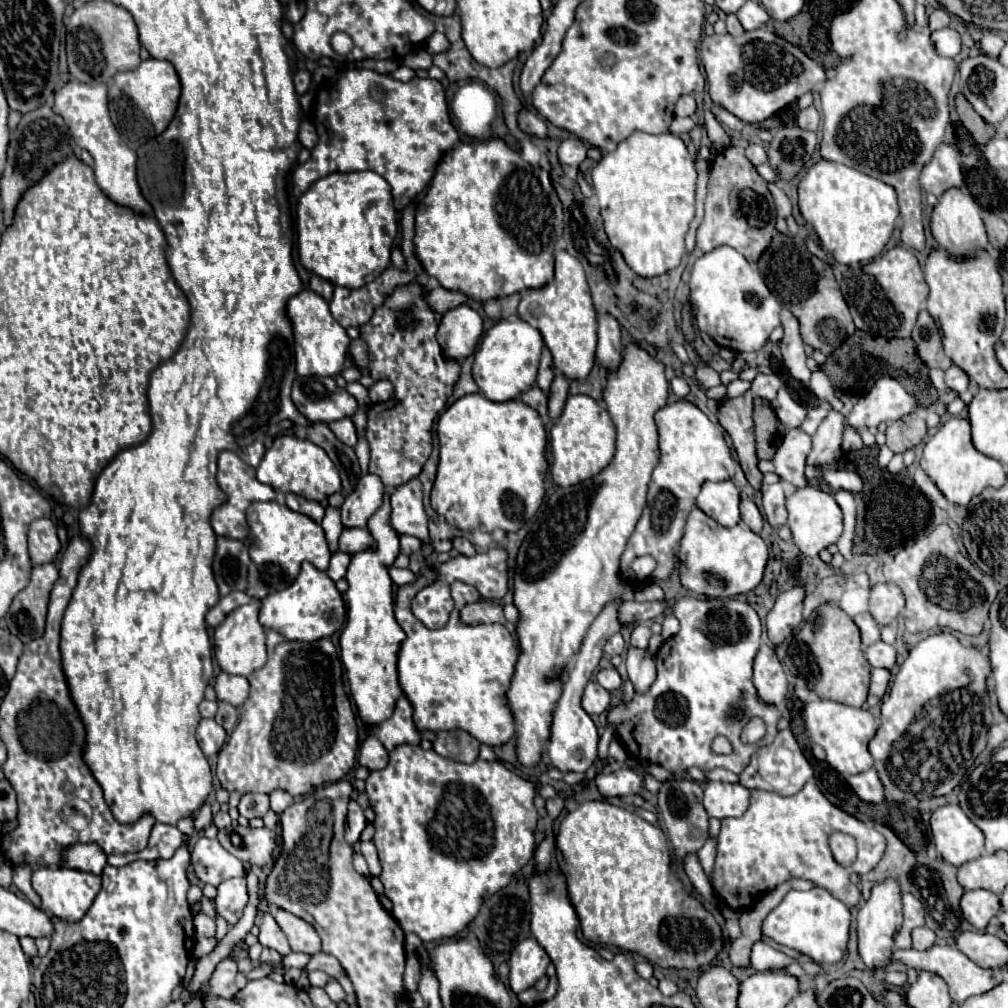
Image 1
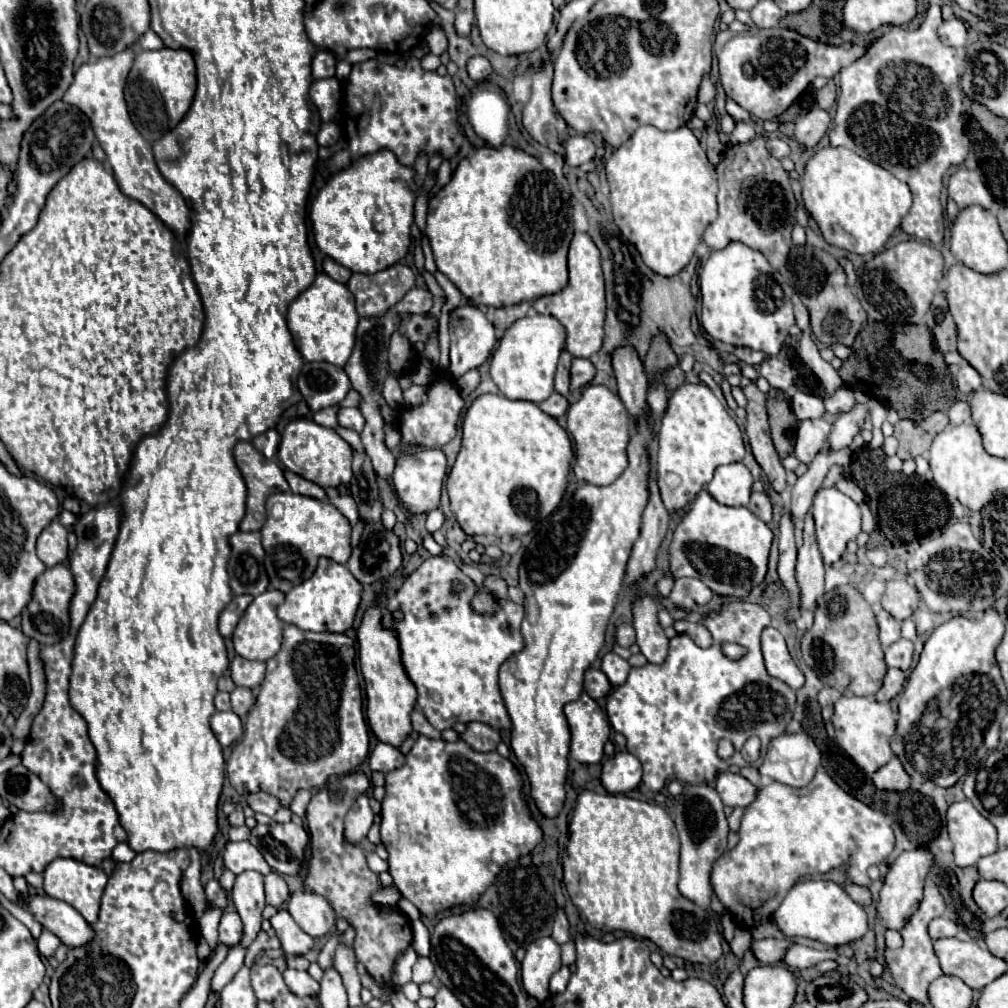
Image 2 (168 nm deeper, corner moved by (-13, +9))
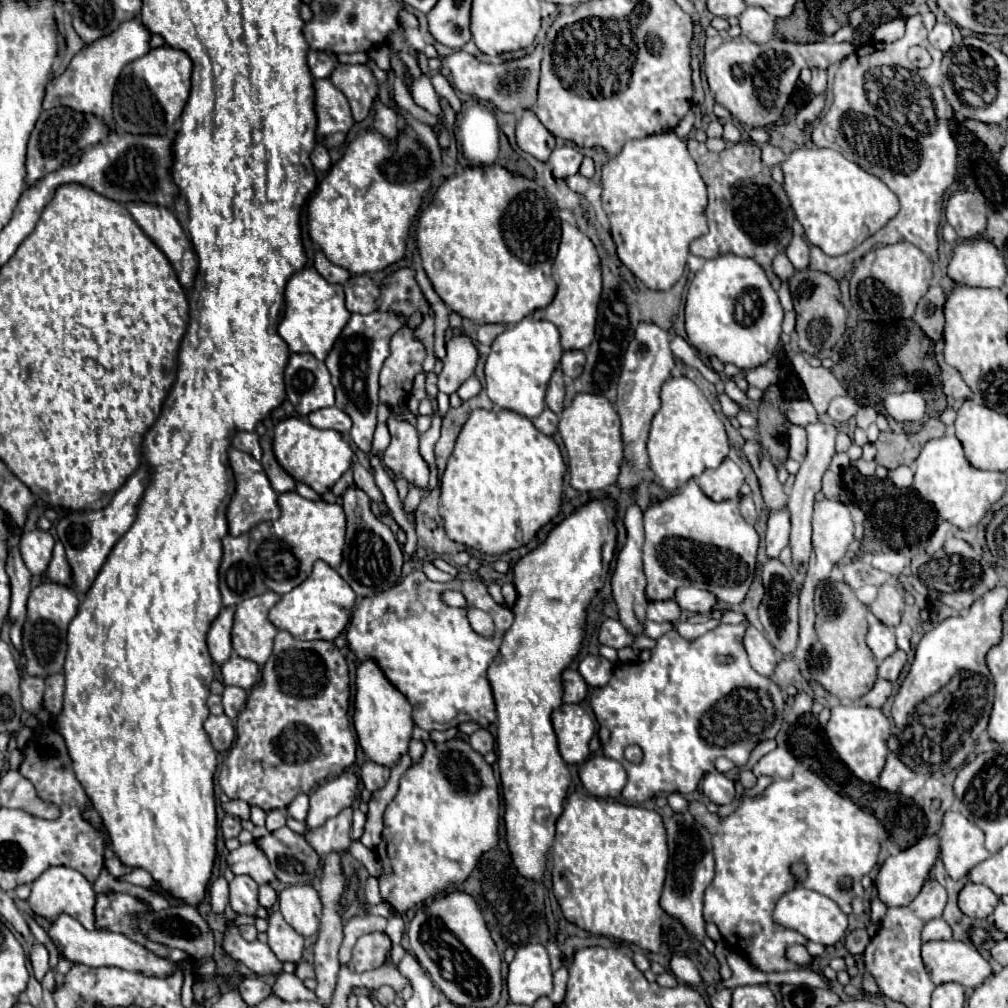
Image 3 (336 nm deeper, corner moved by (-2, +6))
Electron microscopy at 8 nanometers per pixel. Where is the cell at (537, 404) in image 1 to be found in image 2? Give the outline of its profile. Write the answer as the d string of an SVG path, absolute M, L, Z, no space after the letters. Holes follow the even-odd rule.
M552 393L546 401L542 401L540 405L538 405L546 415L550 415L550 417L554 417L554 419L558 419L558 417L562 417L562 415L566 415L566 409L568 409L568 401L560 395L560 393Z

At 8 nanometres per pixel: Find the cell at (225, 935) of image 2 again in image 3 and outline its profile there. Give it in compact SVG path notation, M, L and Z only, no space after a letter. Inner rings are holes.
M235 916L229 920L225 932L223 932L223 950L237 962L243 962L249 970L253 970L259 976L265 974L277 974L281 970L281 962L273 956L271 948L259 940L247 942L239 934L241 924L253 924L253 916Z

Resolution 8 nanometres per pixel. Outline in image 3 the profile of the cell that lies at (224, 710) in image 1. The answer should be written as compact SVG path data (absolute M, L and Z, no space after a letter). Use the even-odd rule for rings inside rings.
M227 686L225 692L223 692L223 708L225 708L225 714L231 720L235 720L237 714L241 712L241 708L245 706L245 700L247 700L247 692L243 688Z

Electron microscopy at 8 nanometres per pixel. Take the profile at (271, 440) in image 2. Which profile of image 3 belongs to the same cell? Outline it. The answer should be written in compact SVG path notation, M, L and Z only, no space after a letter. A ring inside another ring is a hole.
M245 432L237 434L237 440L241 440L241 448L247 450L251 456L255 456L257 460L261 460L261 446L257 446L257 434L255 436L245 436Z

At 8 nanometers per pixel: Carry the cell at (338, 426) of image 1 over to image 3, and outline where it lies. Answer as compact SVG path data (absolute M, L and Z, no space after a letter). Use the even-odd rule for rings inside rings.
M331 406L331 408L321 408L321 410L317 410L317 412L311 412L311 414L307 416L307 420L309 420L309 424L315 426L315 428L331 428L331 430L337 430L337 432L341 432L341 434L351 430L351 420L349 420L349 416L347 416L343 410L335 408L335 406Z

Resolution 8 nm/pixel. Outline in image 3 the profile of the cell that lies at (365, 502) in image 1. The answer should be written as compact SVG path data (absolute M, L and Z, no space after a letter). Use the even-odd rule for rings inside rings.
M375 310L371 314L353 314L347 326L343 328L341 336L337 338L337 344L329 352L325 366L329 368L333 376L333 386L335 386L335 396L341 410L345 410L351 420L351 440L359 450L365 454L371 452L371 442L373 442L373 432L377 424L377 390L379 390L379 370L389 356L389 340L391 336L405 326L407 316L401 312L381 312Z

